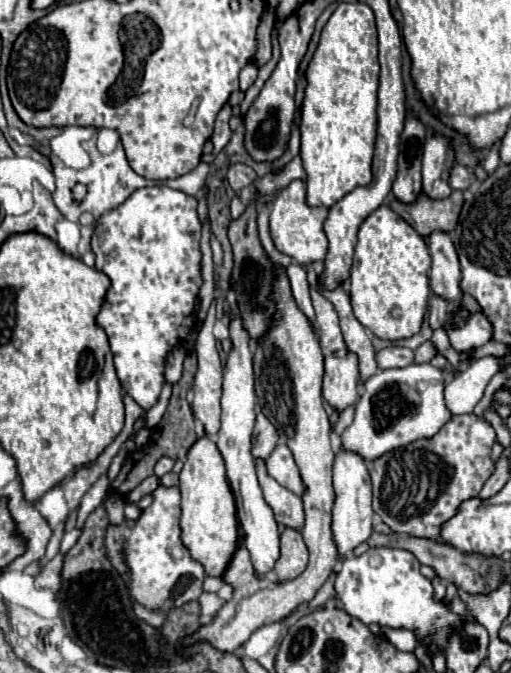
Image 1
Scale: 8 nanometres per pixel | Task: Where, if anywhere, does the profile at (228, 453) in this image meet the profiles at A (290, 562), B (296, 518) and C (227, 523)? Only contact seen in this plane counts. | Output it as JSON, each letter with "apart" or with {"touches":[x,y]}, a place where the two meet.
{"A":{"touches":[279,553]},"B":{"touches":[262,492]},"C":{"touches":[229,484]}}

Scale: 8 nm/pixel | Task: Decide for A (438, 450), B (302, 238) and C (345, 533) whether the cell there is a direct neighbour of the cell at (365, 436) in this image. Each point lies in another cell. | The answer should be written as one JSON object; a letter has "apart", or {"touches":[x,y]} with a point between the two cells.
{"A":{"touches":[412,441]},"B":"apart","C":{"touches":[357,453]}}

